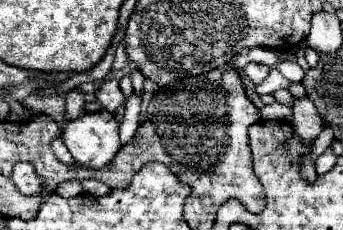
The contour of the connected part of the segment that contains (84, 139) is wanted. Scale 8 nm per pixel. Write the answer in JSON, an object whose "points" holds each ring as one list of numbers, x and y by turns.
{"points":[[108,110,82,114,66,124,62,142,78,164,88,168,104,168,120,150,118,122]]}

